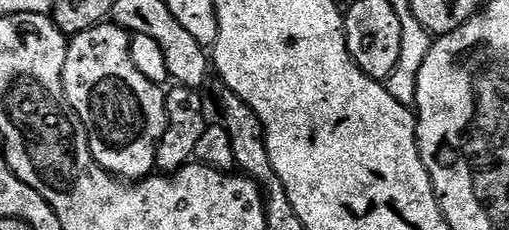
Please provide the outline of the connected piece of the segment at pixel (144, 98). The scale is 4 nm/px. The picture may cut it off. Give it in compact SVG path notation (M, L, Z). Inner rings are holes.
M111 21L99 23L86 33L71 36L62 69L62 95L71 114L84 122L84 131L88 134L86 150L92 154L96 164L117 179L135 181L153 174L156 167L156 145L164 135L168 114L164 108L165 92L157 84L142 77L142 73L138 73L130 57L129 42L129 32Z

